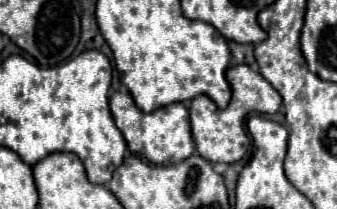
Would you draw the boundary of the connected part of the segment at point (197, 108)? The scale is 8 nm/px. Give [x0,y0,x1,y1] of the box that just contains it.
[190,64,282,164]

